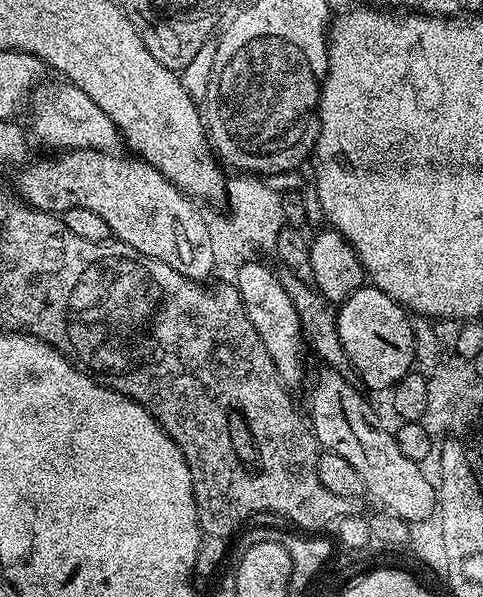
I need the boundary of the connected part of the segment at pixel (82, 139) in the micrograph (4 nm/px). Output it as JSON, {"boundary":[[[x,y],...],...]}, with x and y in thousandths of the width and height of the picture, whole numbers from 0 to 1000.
{"boundary":[[[145,141],[128,142],[91,142],[87,146],[91,151],[83,149],[70,159],[62,173],[62,178],[66,176],[64,211],[60,209],[70,236],[91,238],[97,245],[116,245],[112,250],[122,255],[143,251],[244,253],[251,245],[251,226],[246,216],[234,208],[234,201],[226,201],[226,194],[217,194],[217,188],[209,188],[209,181],[201,181],[201,174],[193,174],[193,168],[184,168],[176,154],[168,154],[168,147]]]}

